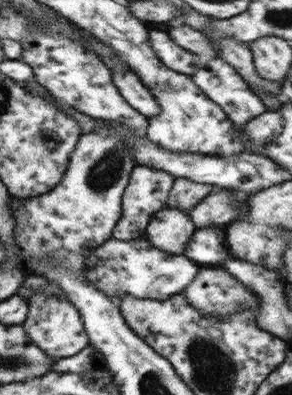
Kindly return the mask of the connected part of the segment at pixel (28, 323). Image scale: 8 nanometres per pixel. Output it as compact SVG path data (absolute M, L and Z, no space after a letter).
M35 293L29 299L28 317L22 325L28 337L46 355L56 359L79 354L89 344L89 337L80 313L66 297L49 297L45 293Z

